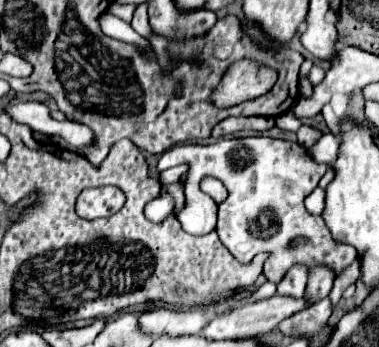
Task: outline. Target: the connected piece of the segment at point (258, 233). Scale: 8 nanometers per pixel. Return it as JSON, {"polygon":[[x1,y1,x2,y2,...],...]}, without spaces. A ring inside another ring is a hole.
{"polygon":[[238,138,238,140,220,140,210,146,200,144,180,144,161,155,157,170,164,170,188,164,188,178,204,178,214,176,226,184,230,196,226,202,218,205,216,232,222,244,230,250,230,254,248,264,256,254,270,254,264,262,264,276,270,282,280,282,290,266,304,264,308,268,316,264,332,266,334,272,340,272,348,264,354,262,358,252,348,244,340,244,328,234,328,226,324,226,322,216,312,216,304,208,304,198,318,186,320,178,326,174,328,164,318,164,310,158,308,150,300,144,276,138],[244,146,250,162,246,166,236,166,236,158,232,152],[302,236,304,242,300,246,292,246,292,240]]}

